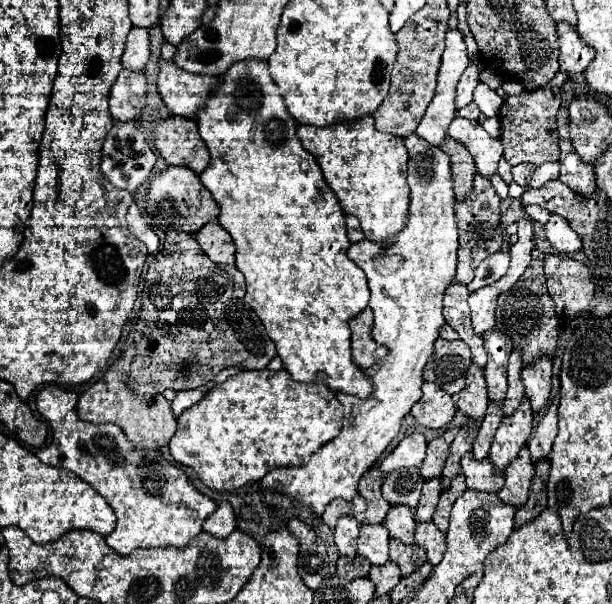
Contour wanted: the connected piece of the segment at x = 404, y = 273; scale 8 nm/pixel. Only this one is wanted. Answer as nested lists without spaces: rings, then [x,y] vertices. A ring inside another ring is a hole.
[[[415,132],[411,136],[405,136],[405,146],[409,150],[409,176],[407,184],[411,188],[411,212],[409,212],[409,222],[403,232],[397,236],[391,236],[381,242],[353,242],[351,248],[347,250],[347,256],[365,272],[369,290],[371,290],[371,300],[369,306],[375,314],[373,318],[373,340],[377,344],[389,346],[387,358],[379,360],[371,368],[365,370],[375,382],[375,388],[369,398],[359,400],[355,396],[347,394],[337,394],[343,406],[343,428],[337,438],[321,446],[307,466],[299,468],[277,468],[271,470],[261,482],[259,488],[269,488],[277,490],[289,498],[299,500],[305,504],[311,512],[317,516],[323,514],[325,506],[335,500],[353,500],[357,496],[357,482],[359,478],[377,462],[377,458],[383,454],[383,450],[389,446],[389,442],[399,434],[401,420],[403,416],[413,408],[413,404],[421,396],[421,384],[423,384],[423,366],[427,364],[429,356],[433,354],[433,342],[439,338],[439,328],[445,324],[445,318],[441,314],[443,310],[443,292],[455,278],[455,262],[457,262],[457,222],[455,222],[455,190],[453,190],[453,176],[451,176],[451,166],[449,166],[449,156],[437,148],[427,144],[427,140],[419,138]],[[393,256],[401,256],[401,262],[393,262]]]

